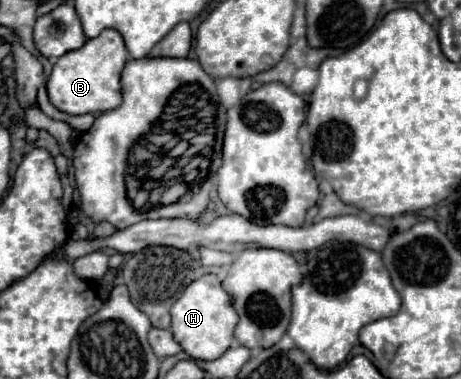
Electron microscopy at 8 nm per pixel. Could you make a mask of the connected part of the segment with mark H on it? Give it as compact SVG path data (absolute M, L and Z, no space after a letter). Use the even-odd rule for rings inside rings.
M202 275L200 279L192 281L182 297L172 305L172 333L174 339L182 345L182 349L192 359L218 359L222 357L234 339L234 329L238 325L238 313L230 303L230 295L222 289L222 283L216 275Z

